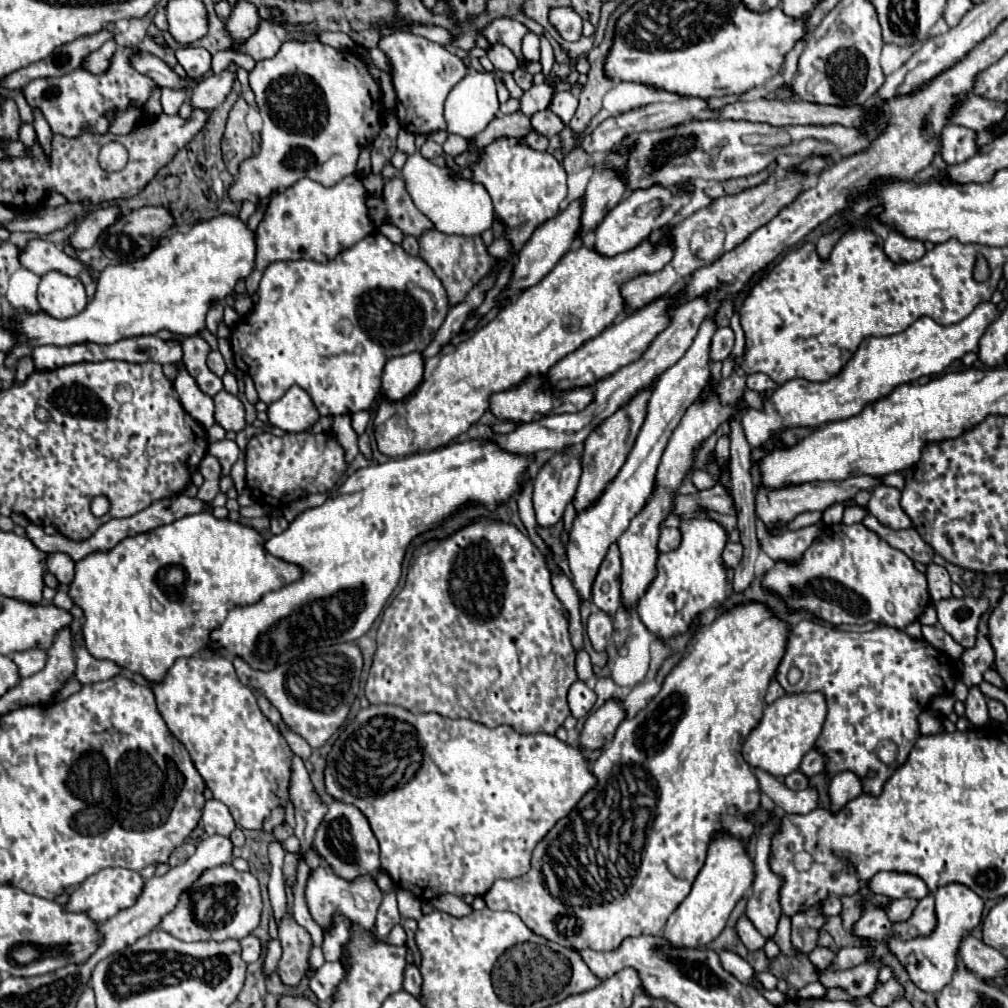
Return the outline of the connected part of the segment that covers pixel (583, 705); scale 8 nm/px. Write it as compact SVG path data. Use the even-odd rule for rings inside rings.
M581 680L573 682L571 688L569 688L569 694L567 694L567 702L569 702L569 710L575 718L583 718L589 714L589 710L593 708L595 704L595 692Z

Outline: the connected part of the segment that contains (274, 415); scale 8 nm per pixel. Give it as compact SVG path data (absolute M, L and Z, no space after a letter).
M291 386L283 398L269 404L267 414L269 422L285 432L305 432L319 420L313 400L299 386Z

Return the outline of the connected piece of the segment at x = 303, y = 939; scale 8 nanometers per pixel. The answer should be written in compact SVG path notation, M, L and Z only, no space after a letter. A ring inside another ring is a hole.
M285 912L279 922L279 942L283 948L283 956L279 960L281 982L285 986L297 986L309 970L309 952L313 948L313 940L309 932Z

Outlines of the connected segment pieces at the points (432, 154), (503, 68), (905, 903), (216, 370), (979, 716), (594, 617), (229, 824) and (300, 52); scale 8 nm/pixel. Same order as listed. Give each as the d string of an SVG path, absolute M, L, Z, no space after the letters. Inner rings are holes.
M425 140L423 142L423 146L419 148L419 152L421 152L421 156L425 156L425 158L437 158L437 156L441 156L443 154L443 148L439 146L439 144L435 144L433 140Z
M503 44L491 46L487 50L487 56L493 62L495 70L499 70L499 72L513 72L513 70L519 68L519 62L517 62L515 54L507 46L503 46Z
M903 898L903 900L893 900L889 906L883 906L883 908L885 908L887 916L891 918L891 922L903 922L913 914L915 906L917 906L917 900Z
M213 350L213 352L209 354L209 358L207 358L207 366L209 366L209 370L211 370L213 374L217 374L219 378L221 378L221 376L225 374L225 370L227 370L225 360L223 360L223 356L221 356L219 350Z
M979 686L969 688L969 696L965 700L965 714L971 720L973 726L985 726L989 724L989 714L987 714L987 698L979 690Z
M601 610L593 612L589 616L589 622L587 622L587 634L589 634L589 640L591 640L593 648L597 652L603 652L607 642L611 640L611 634L613 634L611 618L607 614L603 614Z
M209 798L205 800L205 806L203 806L203 818L201 818L201 826L205 830L205 834L221 834L221 836L229 836L231 830L235 828L235 820L229 812L229 808L215 800L215 798Z
M287 40L287 42L283 42L281 44L281 50L273 58L255 62L255 68L249 72L249 86L251 86L251 90L255 94L257 108L259 108L259 112L263 116L263 130L261 130L259 152L239 164L239 174L237 174L237 178L233 180L233 184L229 188L229 198L233 202L245 202L245 200L249 200L253 204L259 204L267 196L271 196L271 192L285 190L285 188L293 186L297 180L301 180L301 178L311 178L311 180L315 180L315 182L319 182L323 186L333 186L339 180L343 180L347 174L353 174L355 172L355 166L357 166L361 148L363 146L369 146L375 140L375 136L379 134L379 130L381 130L381 112L379 110L383 110L383 104L381 104L379 84L369 74L365 60L361 56L357 56L357 54L343 52L343 50L335 50L335 48L331 48L331 46L327 46L327 44L319 42L319 40Z

